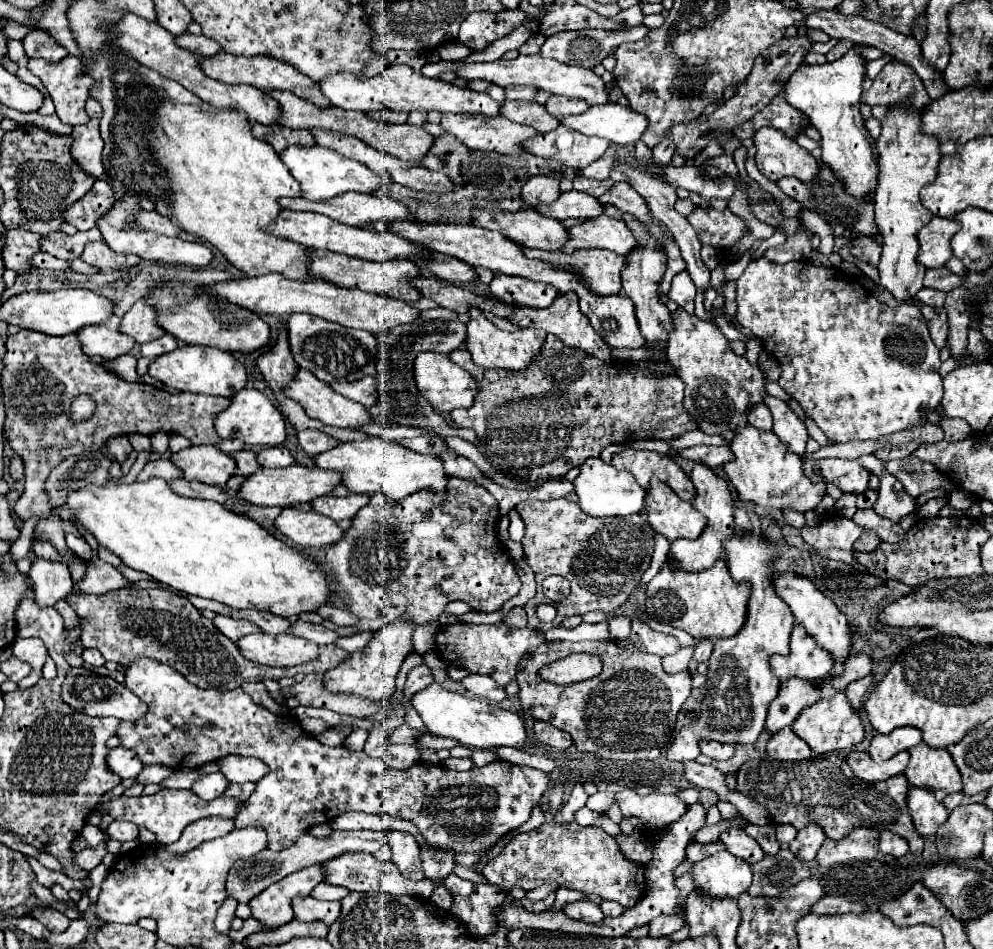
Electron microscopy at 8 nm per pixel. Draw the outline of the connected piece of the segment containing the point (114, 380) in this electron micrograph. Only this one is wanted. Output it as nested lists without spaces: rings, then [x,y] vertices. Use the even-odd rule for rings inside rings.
[[[20,331],[6,341],[6,357],[4,357],[4,371],[2,371],[2,389],[4,389],[4,405],[6,405],[6,421],[4,421],[4,435],[10,443],[10,447],[22,457],[26,473],[24,473],[24,493],[14,505],[14,513],[22,519],[28,521],[30,517],[38,517],[36,527],[34,527],[34,541],[48,541],[52,543],[60,553],[72,555],[66,547],[64,541],[64,529],[62,523],[64,519],[60,515],[50,515],[54,507],[48,501],[48,493],[44,489],[44,483],[48,479],[48,473],[60,465],[62,459],[68,455],[78,455],[78,453],[90,453],[98,451],[108,439],[116,435],[130,435],[130,433],[140,433],[140,435],[154,435],[154,433],[178,433],[184,435],[192,441],[192,445],[216,445],[220,443],[220,435],[214,429],[214,417],[228,409],[230,397],[214,397],[214,395],[198,395],[198,393],[168,393],[164,389],[156,389],[146,383],[128,383],[116,373],[108,371],[100,363],[92,363],[88,355],[82,351],[80,341],[76,335],[62,335],[62,337],[52,337],[44,335],[38,331]],[[88,393],[96,401],[96,413],[90,421],[74,423],[68,419],[68,407],[72,397]]]

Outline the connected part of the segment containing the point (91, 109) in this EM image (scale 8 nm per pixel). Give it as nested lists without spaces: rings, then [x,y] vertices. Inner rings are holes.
[[[88,99],[86,101],[86,113],[92,117],[86,125],[76,125],[72,131],[74,137],[74,145],[70,149],[72,157],[80,163],[80,167],[90,173],[92,177],[98,177],[104,173],[102,167],[102,137],[100,137],[100,117],[102,117],[102,105],[96,99]]]

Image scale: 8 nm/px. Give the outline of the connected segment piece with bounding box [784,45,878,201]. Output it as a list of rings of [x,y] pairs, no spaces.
[[[856,45],[834,63],[802,65],[784,83],[784,93],[786,101],[800,109],[820,131],[822,163],[836,173],[836,179],[842,181],[844,191],[850,197],[866,197],[872,201],[878,189],[878,153],[876,143],[864,127],[864,119],[860,115],[862,79],[866,73],[864,63],[866,61],[860,57],[860,45]]]

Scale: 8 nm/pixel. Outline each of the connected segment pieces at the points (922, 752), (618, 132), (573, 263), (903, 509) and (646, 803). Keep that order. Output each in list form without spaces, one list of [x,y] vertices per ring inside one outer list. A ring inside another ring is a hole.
[[[924,743],[910,749],[910,763],[904,771],[906,779],[914,787],[924,787],[942,801],[950,793],[962,791],[962,777],[956,769],[952,755],[946,749],[932,749]]]
[[[616,103],[590,107],[586,113],[566,117],[560,123],[584,135],[602,137],[622,147],[628,147],[640,141],[644,135],[644,129],[648,129],[648,117],[644,117],[642,113],[636,113],[630,107],[622,107]]]
[[[524,249],[526,257],[544,259],[556,267],[572,269],[588,281],[588,287],[596,295],[620,295],[620,273],[626,265],[626,257],[620,257],[616,253],[608,253],[604,249],[582,249],[572,255],[566,255],[562,251],[548,253],[540,249]]]
[[[862,455],[858,457],[858,461],[864,469],[872,471],[872,475],[880,479],[880,487],[876,491],[878,499],[872,509],[880,513],[880,517],[888,517],[890,521],[896,521],[896,523],[906,515],[910,515],[914,509],[914,499],[904,491],[902,483],[896,481],[896,477],[892,477],[884,469],[884,463],[874,455]]]
[[[630,789],[618,791],[616,803],[620,805],[624,817],[636,817],[644,821],[650,831],[666,829],[670,823],[678,821],[686,811],[686,803],[678,795],[640,797]]]

